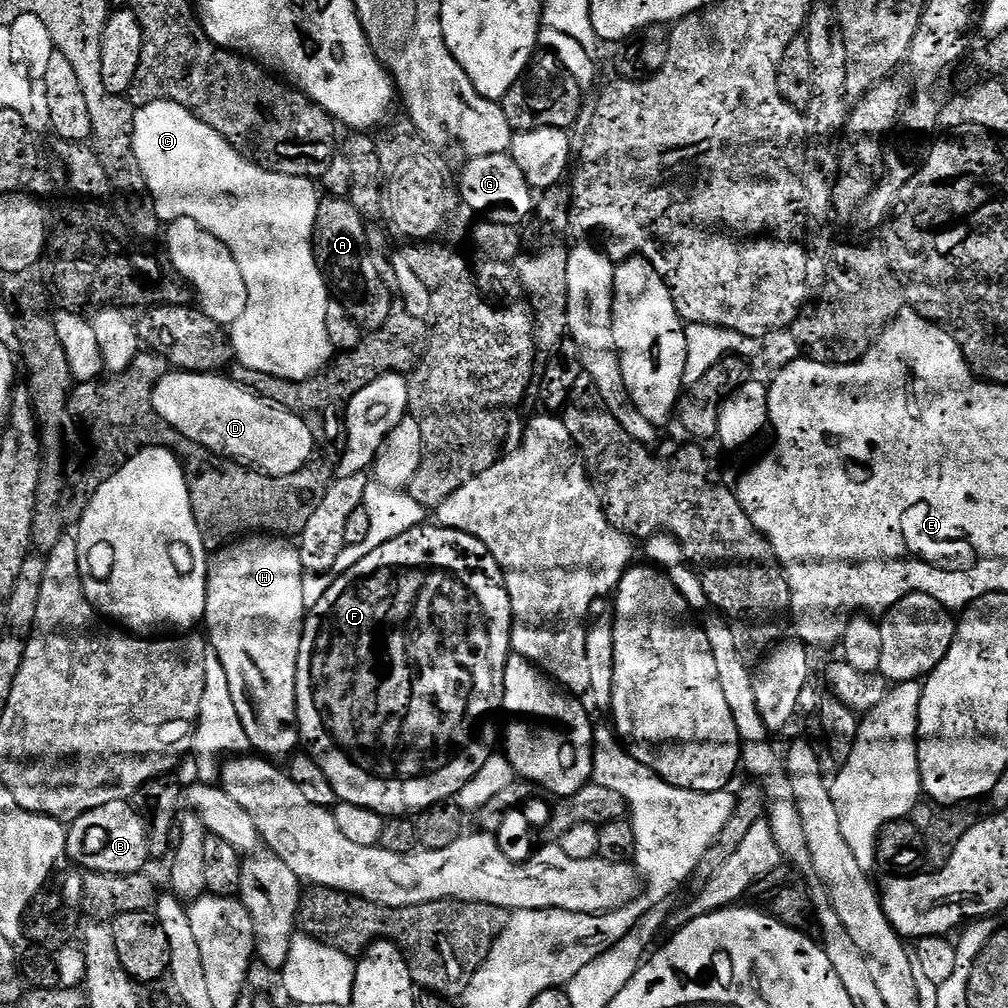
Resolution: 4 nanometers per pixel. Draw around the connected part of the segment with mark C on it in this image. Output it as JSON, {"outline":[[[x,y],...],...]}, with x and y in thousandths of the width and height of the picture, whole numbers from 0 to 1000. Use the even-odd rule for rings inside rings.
{"outline":[[[171,99],[139,103],[135,107],[133,123],[135,150],[147,174],[147,187],[155,195],[156,211],[163,216],[174,215],[175,205],[179,202],[180,215],[196,220],[217,236],[230,249],[238,267],[250,266],[246,299],[242,301],[237,315],[228,323],[228,345],[235,349],[234,353],[285,378],[304,377],[324,365],[331,352],[323,323],[327,286],[313,260],[310,244],[313,209],[318,200],[318,195],[313,194],[313,185],[302,175],[267,169],[241,155],[223,135]]]}

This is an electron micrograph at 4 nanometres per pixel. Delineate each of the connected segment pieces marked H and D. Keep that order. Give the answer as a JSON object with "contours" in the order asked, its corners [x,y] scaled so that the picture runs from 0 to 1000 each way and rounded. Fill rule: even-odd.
{"contours":[[[[246,530],[241,534],[231,535],[221,541],[215,547],[218,549],[215,552],[213,549],[209,553],[206,561],[206,588],[204,589],[204,605],[201,613],[201,618],[206,619],[204,631],[208,636],[208,642],[216,649],[216,653],[220,657],[220,665],[224,665],[224,674],[228,676],[228,692],[232,692],[232,704],[236,704],[236,712],[244,724],[247,739],[262,752],[289,751],[297,743],[294,741],[299,741],[300,738],[296,708],[294,707],[294,666],[296,665],[296,649],[298,648],[298,638],[300,637],[302,616],[304,614],[304,602],[300,593],[300,579],[304,564],[302,559],[298,557],[295,541],[293,539],[285,540],[282,536],[285,535],[274,530]]],[[[167,367],[151,389],[156,414],[185,436],[193,437],[198,444],[207,440],[222,448],[238,449],[265,461],[275,472],[288,470],[294,461],[303,461],[311,455],[310,447],[315,444],[313,435],[297,408],[281,400],[271,403],[255,397],[234,384],[225,372],[209,373],[206,369],[209,368]]]]}

